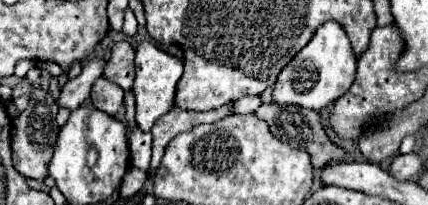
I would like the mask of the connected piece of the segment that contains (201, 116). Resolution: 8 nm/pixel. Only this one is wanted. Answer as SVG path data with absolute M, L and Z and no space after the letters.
M233 101L211 109L211 111L187 111L181 107L173 107L167 115L159 117L155 121L155 125L151 127L151 135L153 135L153 157L151 157L151 165L149 165L149 175L155 175L161 157L163 157L163 149L169 143L169 139L173 139L177 133L187 131L199 123L215 123L219 119L225 119L233 115Z

